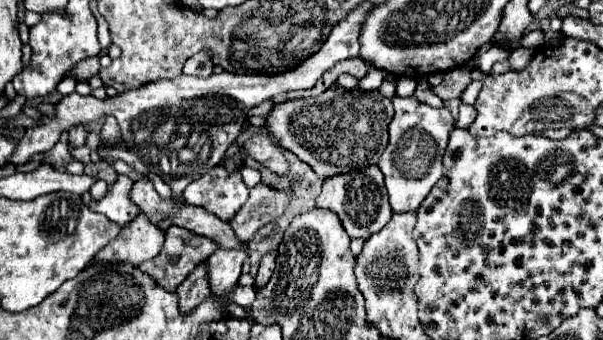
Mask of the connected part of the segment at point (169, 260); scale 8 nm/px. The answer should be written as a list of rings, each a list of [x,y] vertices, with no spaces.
[[[168,227],[162,253],[146,263],[140,263],[140,271],[150,275],[160,287],[174,291],[204,259],[208,259],[218,245],[210,239],[202,239],[186,229]]]

